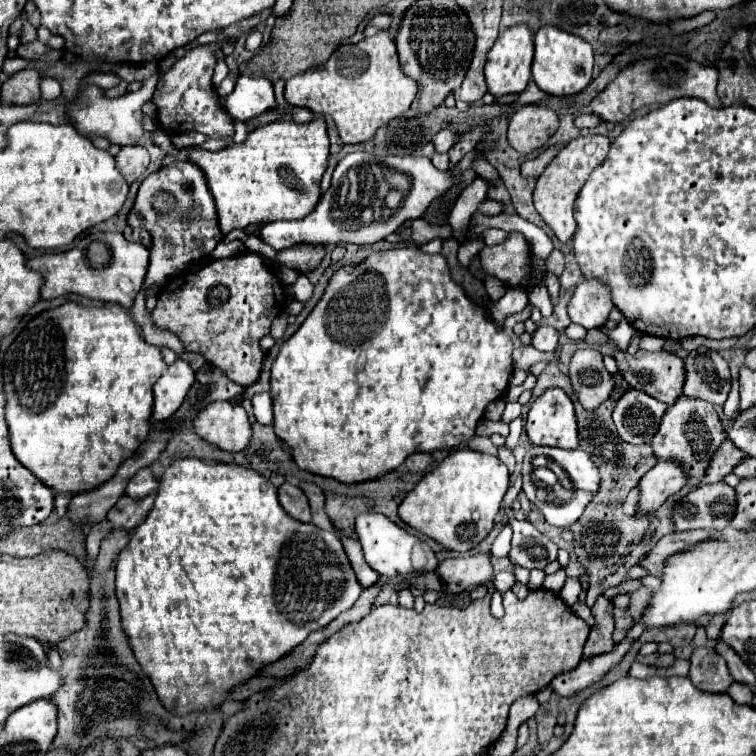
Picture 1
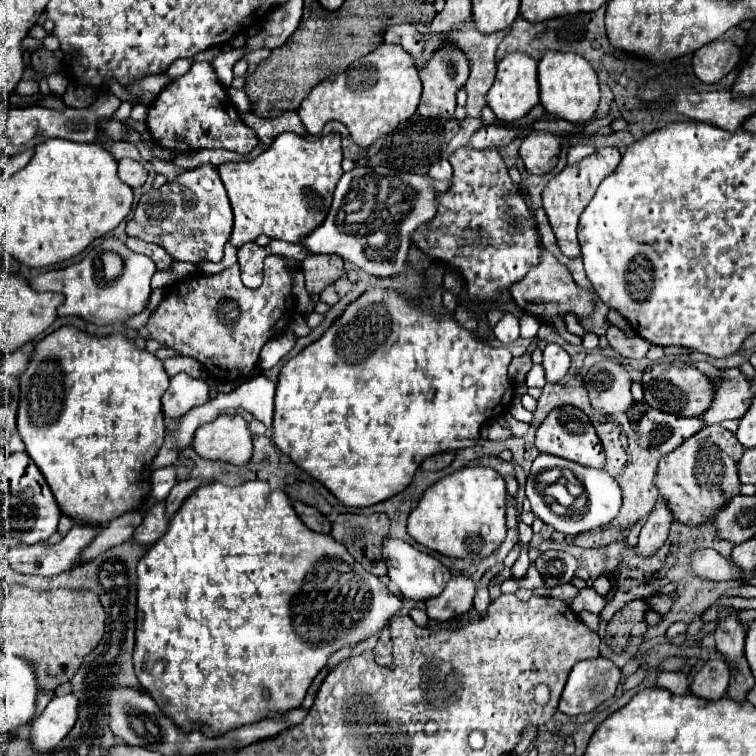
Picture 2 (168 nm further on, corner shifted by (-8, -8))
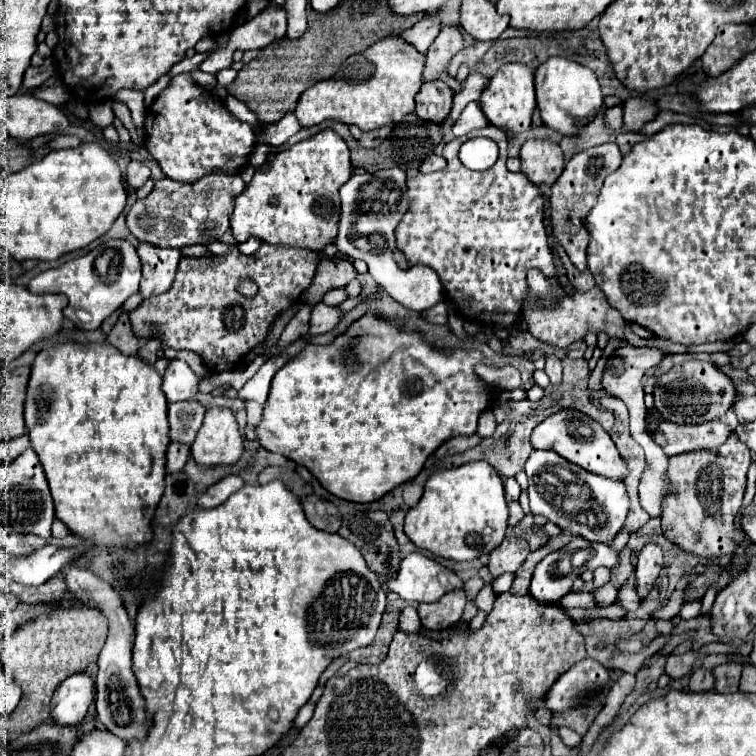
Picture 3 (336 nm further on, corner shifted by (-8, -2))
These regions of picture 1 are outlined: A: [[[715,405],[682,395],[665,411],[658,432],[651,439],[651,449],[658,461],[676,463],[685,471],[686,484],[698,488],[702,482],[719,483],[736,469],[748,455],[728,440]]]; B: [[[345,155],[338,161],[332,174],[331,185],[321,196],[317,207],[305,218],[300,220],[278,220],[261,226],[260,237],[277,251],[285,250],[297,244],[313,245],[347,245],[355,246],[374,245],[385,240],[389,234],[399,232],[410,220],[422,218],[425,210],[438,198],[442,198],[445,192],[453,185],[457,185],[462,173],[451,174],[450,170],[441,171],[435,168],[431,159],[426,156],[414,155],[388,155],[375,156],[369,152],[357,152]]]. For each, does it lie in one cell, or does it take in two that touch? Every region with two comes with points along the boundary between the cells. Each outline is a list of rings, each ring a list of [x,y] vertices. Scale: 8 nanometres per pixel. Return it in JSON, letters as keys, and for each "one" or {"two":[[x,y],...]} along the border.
{"A":{"two":[[727,438],[714,452],[705,472],[704,481]]},"B":"one"}

